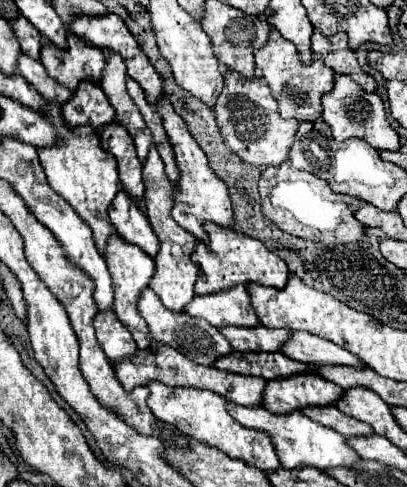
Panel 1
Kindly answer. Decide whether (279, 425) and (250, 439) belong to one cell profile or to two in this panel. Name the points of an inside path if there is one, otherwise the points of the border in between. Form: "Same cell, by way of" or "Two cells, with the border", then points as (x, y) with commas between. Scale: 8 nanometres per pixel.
Two cells, with the border (228, 402), (228, 409), (239, 424), (269, 433), (282, 467)

